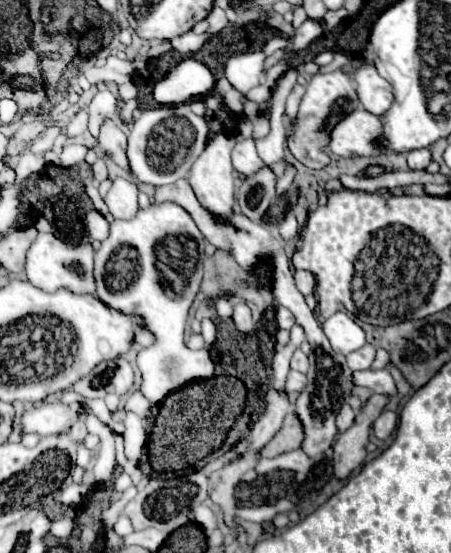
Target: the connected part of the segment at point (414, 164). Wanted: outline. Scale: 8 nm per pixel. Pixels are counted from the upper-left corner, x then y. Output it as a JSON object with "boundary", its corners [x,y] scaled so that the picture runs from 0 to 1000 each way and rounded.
{"boundary":[[[927,269],[927,273],[909,273],[905,277],[905,302],[914,309],[945,306],[949,295],[953,295],[953,273],[949,269]]]}

